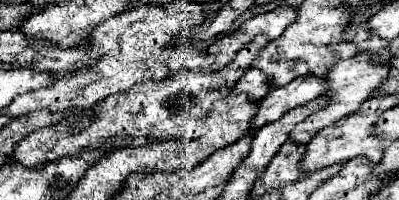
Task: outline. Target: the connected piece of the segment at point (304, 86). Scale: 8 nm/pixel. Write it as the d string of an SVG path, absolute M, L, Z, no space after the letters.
M315 76L295 78L287 86L273 88L265 98L259 100L257 118L253 118L253 126L249 126L249 134L245 134L245 136L253 136L261 126L265 126L267 122L275 122L287 110L315 100L317 96L321 96L325 92L325 88L327 88L325 82Z

